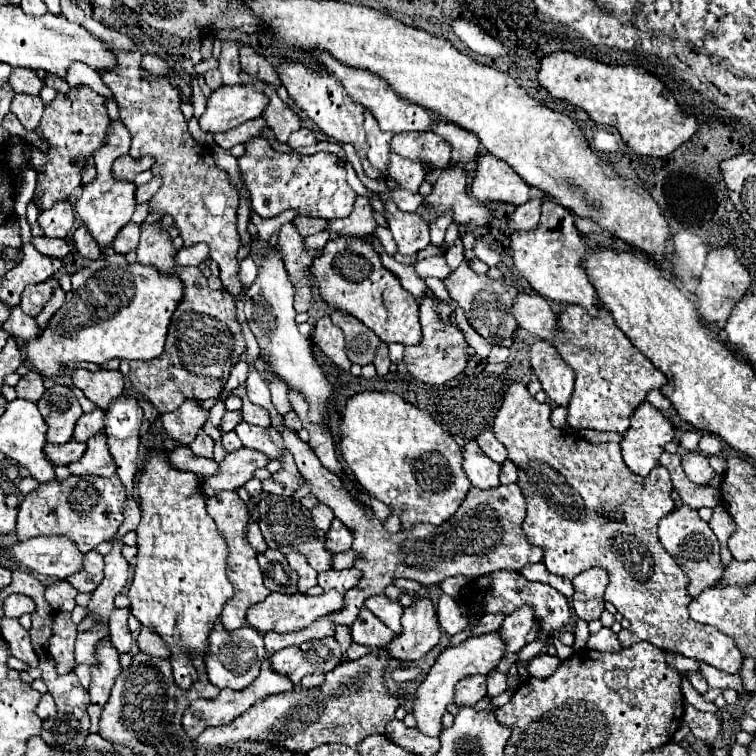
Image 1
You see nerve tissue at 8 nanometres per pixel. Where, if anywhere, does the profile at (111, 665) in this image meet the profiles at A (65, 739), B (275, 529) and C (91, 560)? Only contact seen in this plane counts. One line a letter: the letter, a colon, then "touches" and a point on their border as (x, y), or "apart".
A: touches (87, 710)
B: apart
C: apart

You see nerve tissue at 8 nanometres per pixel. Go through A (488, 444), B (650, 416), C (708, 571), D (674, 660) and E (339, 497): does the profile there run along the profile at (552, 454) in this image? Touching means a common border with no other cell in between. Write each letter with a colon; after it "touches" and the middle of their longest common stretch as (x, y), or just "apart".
A: touches (500, 442)
B: touches (629, 468)
C: touches (671, 555)
D: touches (682, 654)
E: touches (523, 520)

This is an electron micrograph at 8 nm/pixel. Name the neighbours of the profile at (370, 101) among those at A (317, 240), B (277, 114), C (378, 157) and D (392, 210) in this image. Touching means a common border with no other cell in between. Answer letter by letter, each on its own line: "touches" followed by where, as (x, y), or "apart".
A: apart
B: apart
C: touches (377, 122)
D: apart

